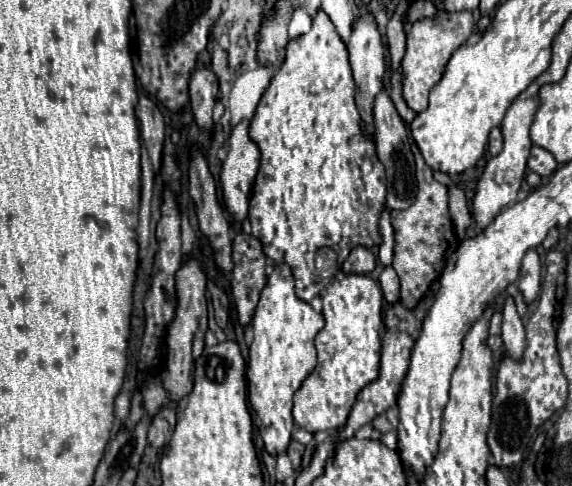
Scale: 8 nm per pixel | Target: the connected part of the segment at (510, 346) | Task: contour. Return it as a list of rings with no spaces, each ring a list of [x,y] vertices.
[[[513,297],[505,299],[503,305],[503,343],[505,343],[505,351],[509,357],[519,359],[523,355],[523,349],[527,347],[525,341],[525,327],[521,323],[521,317],[517,315],[517,307]]]

